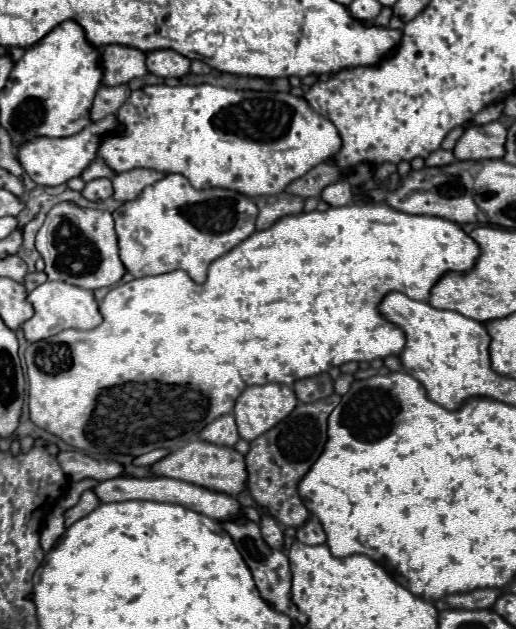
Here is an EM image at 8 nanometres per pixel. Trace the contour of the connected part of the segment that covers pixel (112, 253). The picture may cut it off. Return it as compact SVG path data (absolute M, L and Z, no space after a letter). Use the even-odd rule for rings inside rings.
M73 202L53 206L45 218L45 224L37 232L35 246L45 260L49 280L61 280L87 290L97 290L115 286L127 272L119 258L113 216L105 210L79 208Z

